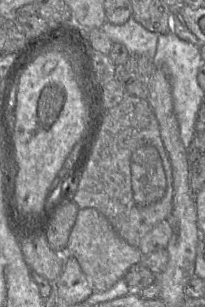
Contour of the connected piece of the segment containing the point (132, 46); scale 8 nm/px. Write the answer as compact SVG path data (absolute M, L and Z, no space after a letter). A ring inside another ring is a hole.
M132 16L121 25L106 21L101 29L113 43L123 44L130 54L142 54L151 59L157 51L159 34L140 25Z

